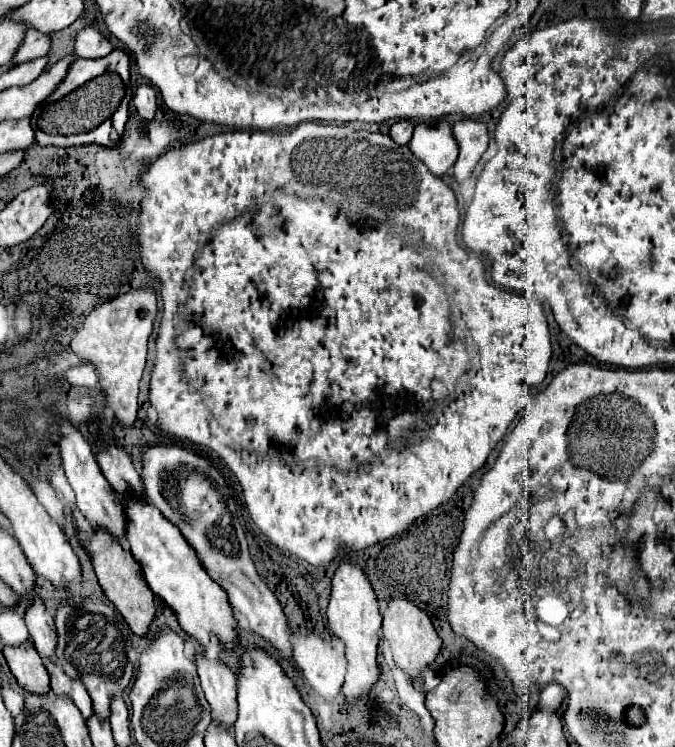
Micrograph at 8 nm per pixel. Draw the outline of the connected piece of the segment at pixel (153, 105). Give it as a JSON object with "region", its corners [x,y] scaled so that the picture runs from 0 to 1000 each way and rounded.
{"region":[[[218,112],[206,115],[203,123],[200,123],[197,137],[200,137],[200,145],[203,145],[209,158],[227,161],[230,147],[233,147],[233,129],[230,129],[230,120],[224,115],[218,115]]]}

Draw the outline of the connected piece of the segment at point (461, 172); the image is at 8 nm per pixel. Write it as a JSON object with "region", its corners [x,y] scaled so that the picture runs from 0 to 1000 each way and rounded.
{"region":[[[680,161],[671,166],[671,179],[680,193],[680,212],[674,217],[674,238],[686,246],[707,217],[713,214],[716,203],[721,201],[721,166],[710,161]]]}

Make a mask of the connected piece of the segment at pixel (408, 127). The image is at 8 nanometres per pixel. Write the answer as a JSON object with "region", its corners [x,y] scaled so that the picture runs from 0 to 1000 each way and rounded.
{"region":[[[591,161],[591,163],[585,163],[585,166],[579,169],[576,182],[579,182],[588,193],[606,193],[606,187],[609,187],[609,182],[612,182],[612,174],[615,174],[612,163],[606,163],[606,161]]]}

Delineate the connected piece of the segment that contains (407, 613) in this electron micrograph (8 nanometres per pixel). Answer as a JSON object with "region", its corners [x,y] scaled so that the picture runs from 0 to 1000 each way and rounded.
{"region":[[[576,803],[567,819],[567,854],[576,859],[585,892],[609,910],[624,910],[627,897],[647,881],[653,870],[653,854],[647,851],[636,825],[603,803]]]}

